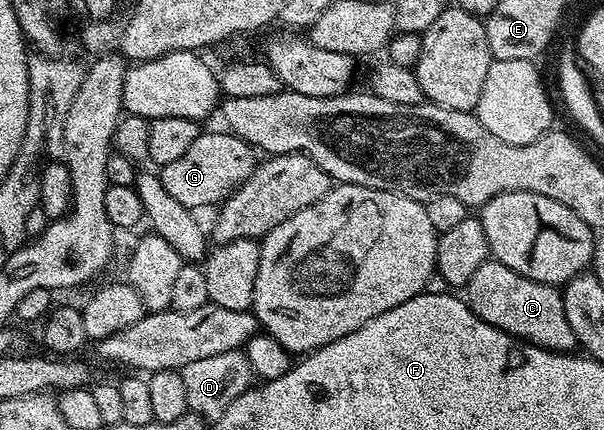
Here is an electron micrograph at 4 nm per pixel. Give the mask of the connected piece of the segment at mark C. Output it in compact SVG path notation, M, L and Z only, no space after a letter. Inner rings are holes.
M489 260L470 276L466 287L468 307L486 324L494 324L499 330L529 342L531 346L541 346L547 350L572 352L578 343L574 336L574 328L570 328L570 320L566 320L564 295L555 286L547 286L529 278L518 276L506 264Z

